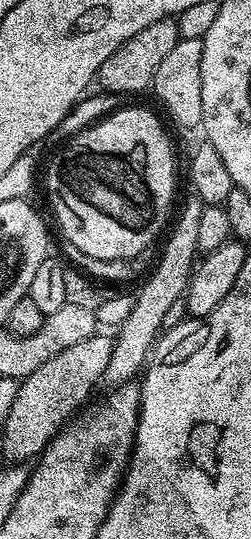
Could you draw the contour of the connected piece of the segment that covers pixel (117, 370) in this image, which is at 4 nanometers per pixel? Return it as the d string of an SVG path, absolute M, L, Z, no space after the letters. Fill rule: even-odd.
M197 197L188 198L188 202L183 206L183 211L179 214L179 219L175 222L175 227L173 227L174 222L170 227L171 235L169 235L170 230L166 235L168 238L167 243L163 246L163 255L160 258L158 255L157 261L152 265L145 281L138 287L140 290L137 290L135 294L133 312L129 312L129 320L125 320L125 324L121 324L117 328L113 357L109 360L109 368L105 375L108 383L111 381L112 384L119 384L135 376L131 374L137 373L136 375L138 375L144 369L145 363L164 329L163 321L166 320L167 313L178 302L180 305L181 299L191 285L191 276L197 265L197 255L199 254L197 232L204 204Z

